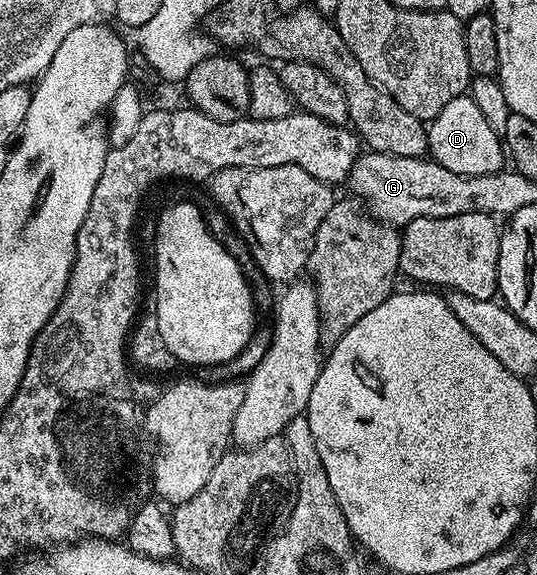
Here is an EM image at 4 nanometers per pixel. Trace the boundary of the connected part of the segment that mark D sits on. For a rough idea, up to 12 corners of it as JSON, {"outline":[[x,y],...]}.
{"outline":[[469,95],[426,126],[430,160],[457,175],[505,165],[500,134]]}

